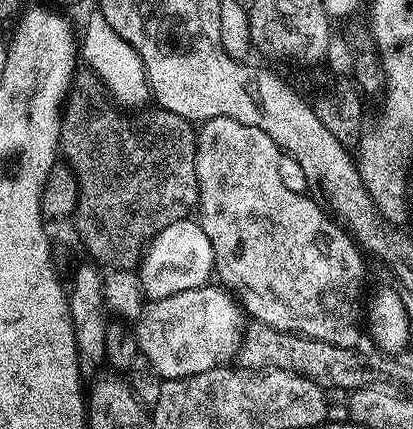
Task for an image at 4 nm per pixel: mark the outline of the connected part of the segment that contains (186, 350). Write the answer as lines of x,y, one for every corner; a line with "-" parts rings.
219,285
189,289
164,299
148,302
146,305
147,311
144,310
139,315
142,320
142,326
137,331
139,347
143,350
144,357
151,361
150,368
164,381
193,377
197,373
205,373
214,367
230,364
234,360
231,358
234,355
236,358
240,354
245,336
249,331
247,328
249,319
240,300
230,290

